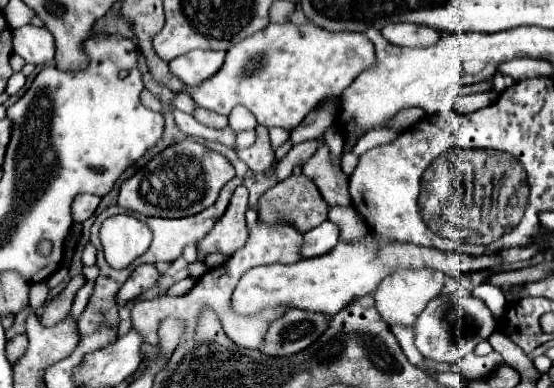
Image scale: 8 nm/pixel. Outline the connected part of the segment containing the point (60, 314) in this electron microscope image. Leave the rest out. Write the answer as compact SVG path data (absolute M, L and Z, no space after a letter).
M83 275L73 277L69 281L69 285L53 301L47 303L47 307L45 307L43 315L41 315L41 325L43 327L53 327L53 325L57 325L57 321L63 321L69 315L71 305L73 305L73 297L81 289L83 283L85 283L85 277Z

